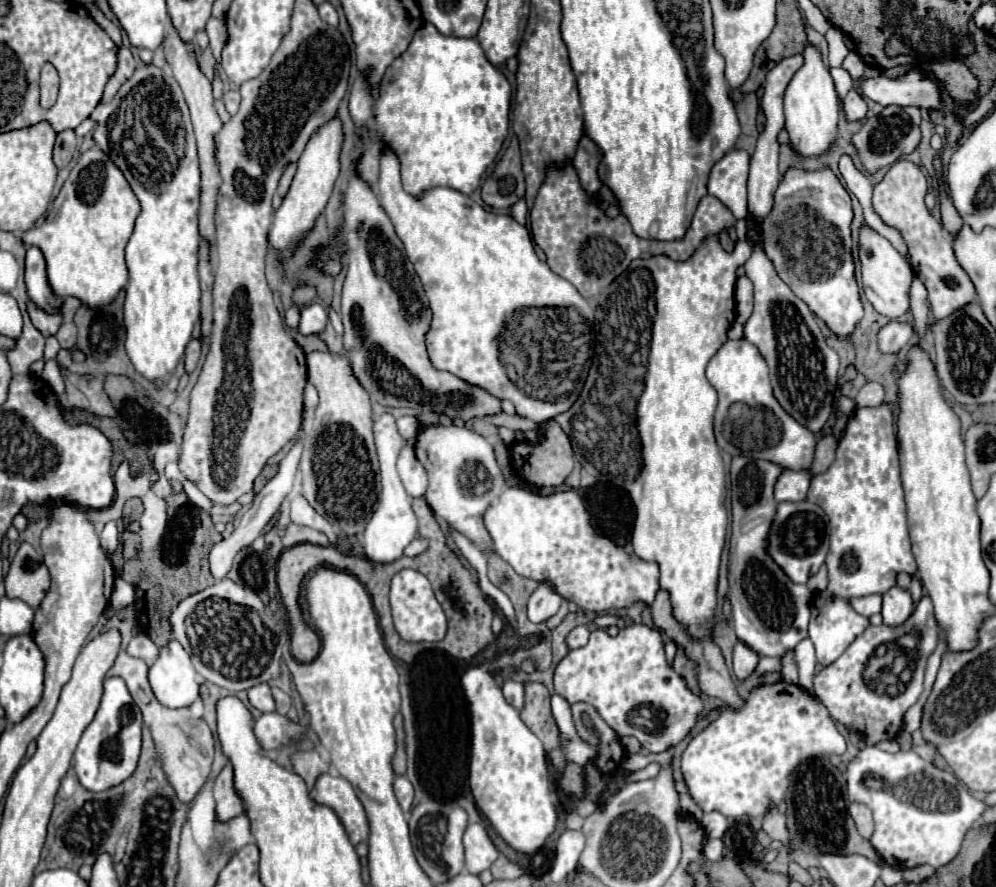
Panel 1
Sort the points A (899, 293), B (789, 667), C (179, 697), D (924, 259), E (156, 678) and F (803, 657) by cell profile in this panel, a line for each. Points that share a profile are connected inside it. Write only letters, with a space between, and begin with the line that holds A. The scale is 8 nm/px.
A
B
C E
D
F

